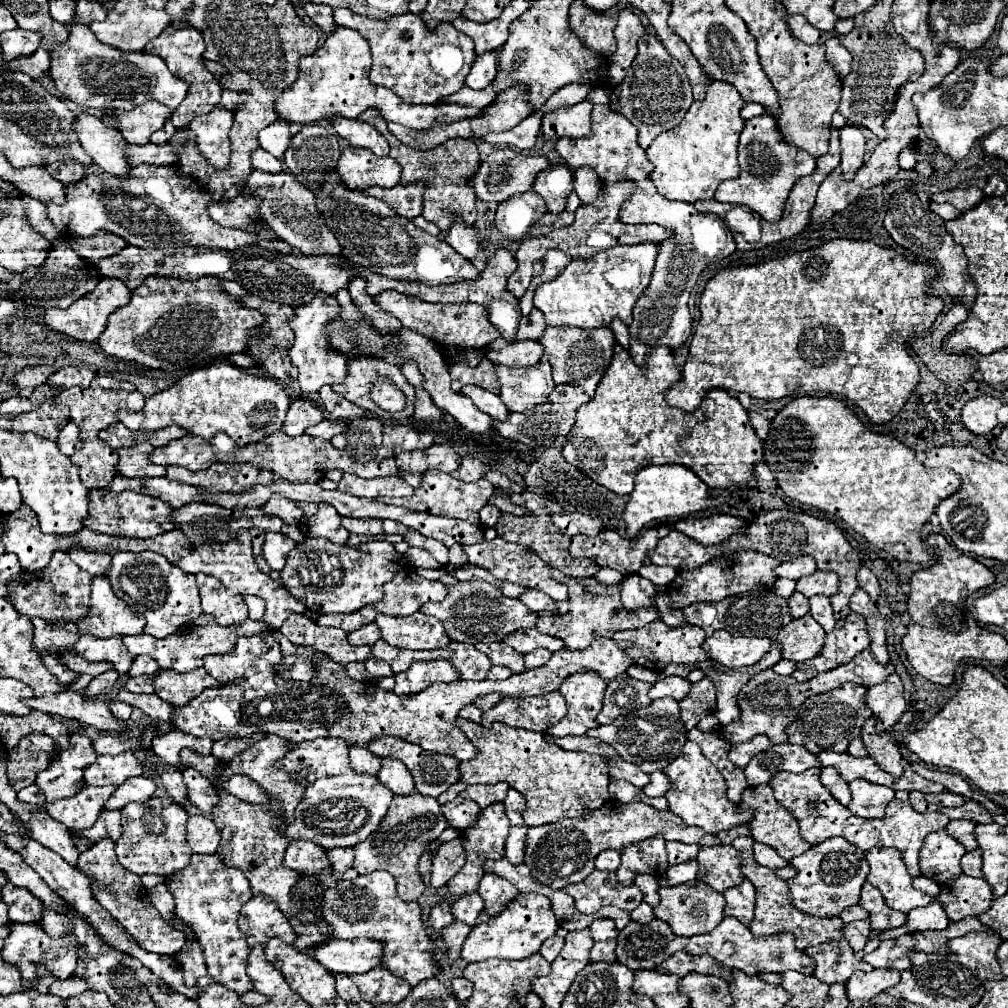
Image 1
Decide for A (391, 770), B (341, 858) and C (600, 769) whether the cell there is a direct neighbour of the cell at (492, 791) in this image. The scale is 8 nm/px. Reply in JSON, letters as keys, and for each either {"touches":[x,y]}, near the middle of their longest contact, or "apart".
{"A":"apart","B":"apart","C":{"touches":[491,783]}}

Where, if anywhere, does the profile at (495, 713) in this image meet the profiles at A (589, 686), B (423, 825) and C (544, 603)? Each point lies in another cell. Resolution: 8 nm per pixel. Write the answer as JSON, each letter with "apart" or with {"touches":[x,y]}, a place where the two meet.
{"A":{"touches":[563,715]},"B":"apart","C":"apart"}

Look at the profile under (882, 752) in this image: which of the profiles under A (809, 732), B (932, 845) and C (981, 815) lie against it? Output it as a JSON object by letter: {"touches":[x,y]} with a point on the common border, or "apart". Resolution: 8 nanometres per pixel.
{"A":{"touches":[863,726]},"B":"apart","C":"apart"}

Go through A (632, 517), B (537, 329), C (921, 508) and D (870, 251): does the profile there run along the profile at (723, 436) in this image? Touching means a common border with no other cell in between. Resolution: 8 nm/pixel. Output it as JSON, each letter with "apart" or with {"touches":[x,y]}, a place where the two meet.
{"A":{"touches":[680,465]},"B":"apart","C":{"touches":[765,448]},"D":{"touches":[700,402]}}

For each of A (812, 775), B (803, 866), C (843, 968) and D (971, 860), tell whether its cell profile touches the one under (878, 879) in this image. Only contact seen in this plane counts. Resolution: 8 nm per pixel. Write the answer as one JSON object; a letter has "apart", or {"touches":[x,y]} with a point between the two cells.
{"A":{"touches":[898,851]},"B":{"touches":[868,865]},"C":"apart","D":"apart"}

